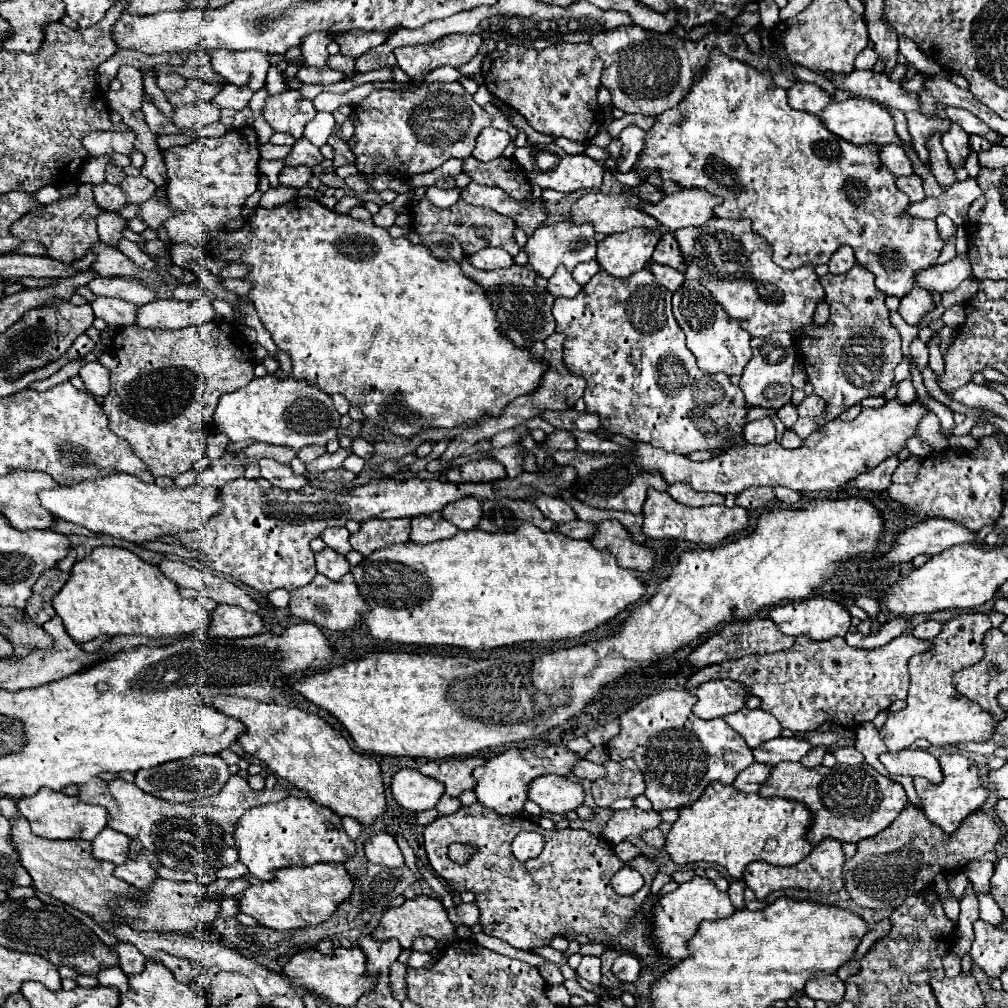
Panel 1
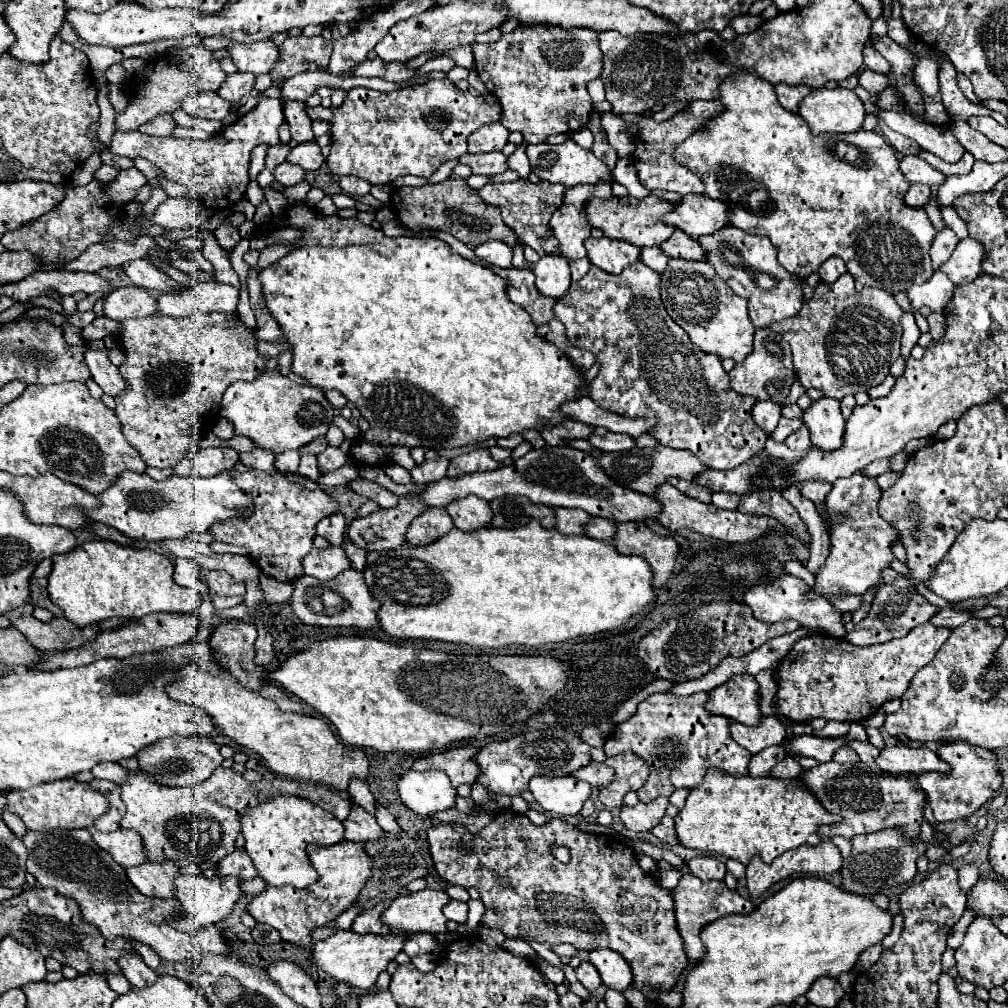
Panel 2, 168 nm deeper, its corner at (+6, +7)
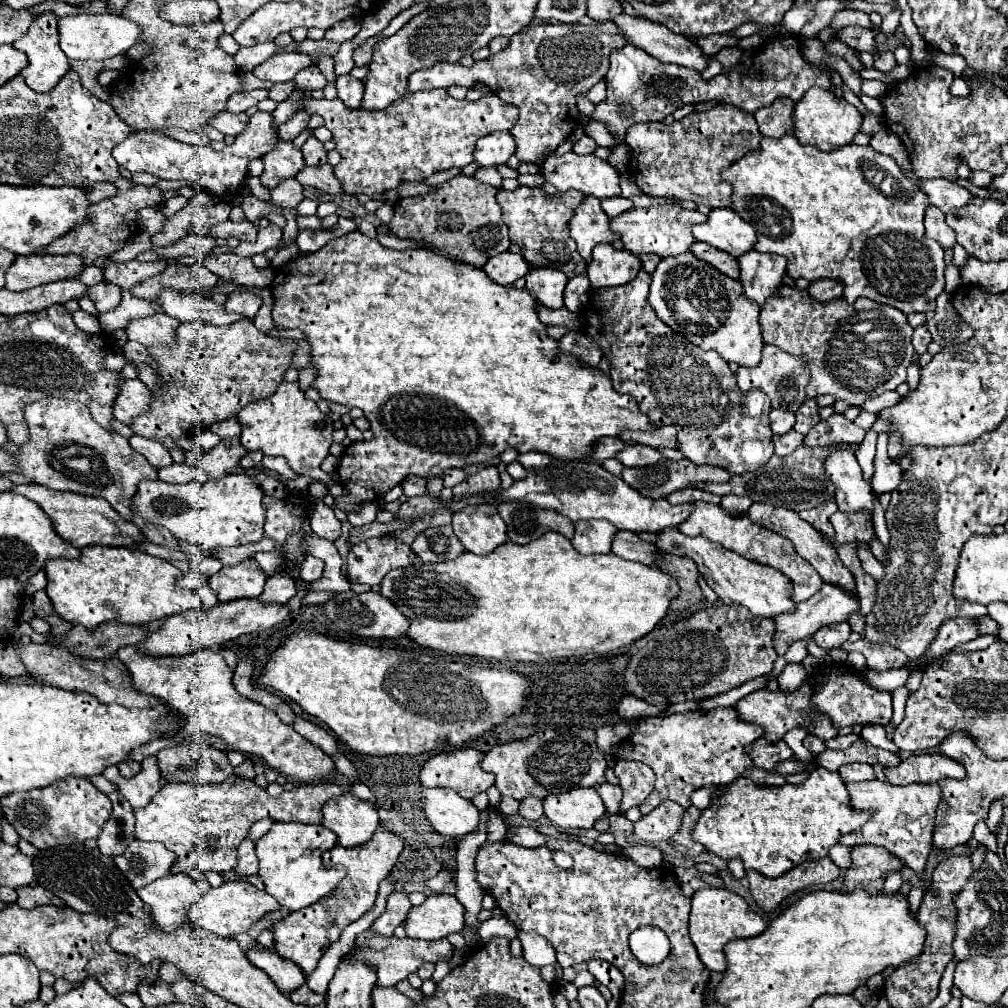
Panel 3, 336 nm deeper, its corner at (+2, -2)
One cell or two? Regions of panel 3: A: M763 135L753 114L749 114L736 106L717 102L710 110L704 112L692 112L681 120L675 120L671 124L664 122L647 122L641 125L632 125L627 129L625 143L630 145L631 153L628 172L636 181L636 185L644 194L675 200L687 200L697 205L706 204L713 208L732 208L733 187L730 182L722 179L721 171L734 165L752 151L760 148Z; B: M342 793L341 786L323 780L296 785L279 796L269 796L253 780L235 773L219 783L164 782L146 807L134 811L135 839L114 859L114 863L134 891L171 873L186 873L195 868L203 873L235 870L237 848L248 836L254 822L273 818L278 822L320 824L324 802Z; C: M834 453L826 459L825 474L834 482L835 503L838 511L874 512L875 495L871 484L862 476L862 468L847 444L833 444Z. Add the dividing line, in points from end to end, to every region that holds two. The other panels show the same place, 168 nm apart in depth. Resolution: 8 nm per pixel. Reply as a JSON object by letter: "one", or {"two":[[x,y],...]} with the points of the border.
{"A":"one","B":{"two":[[135,839],[161,841],[170,849],[177,856],[170,868],[171,872]]},"C":"one"}

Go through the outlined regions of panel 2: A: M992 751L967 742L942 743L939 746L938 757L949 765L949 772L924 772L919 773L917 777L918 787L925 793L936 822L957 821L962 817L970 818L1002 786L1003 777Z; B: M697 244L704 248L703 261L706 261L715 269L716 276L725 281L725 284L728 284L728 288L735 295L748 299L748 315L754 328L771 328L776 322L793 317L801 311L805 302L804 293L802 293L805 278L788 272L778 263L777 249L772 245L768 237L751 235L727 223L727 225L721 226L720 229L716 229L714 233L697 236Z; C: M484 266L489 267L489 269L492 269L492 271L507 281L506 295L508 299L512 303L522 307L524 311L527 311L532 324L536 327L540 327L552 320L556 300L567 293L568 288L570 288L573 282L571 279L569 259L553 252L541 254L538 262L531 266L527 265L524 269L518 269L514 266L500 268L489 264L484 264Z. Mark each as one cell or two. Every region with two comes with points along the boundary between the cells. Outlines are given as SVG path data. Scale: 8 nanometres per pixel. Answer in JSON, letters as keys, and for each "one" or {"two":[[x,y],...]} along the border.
{"A":"one","B":"one","C":{"two":[[530,266],[535,277],[534,283],[537,290],[545,296],[551,296],[555,300]]}}

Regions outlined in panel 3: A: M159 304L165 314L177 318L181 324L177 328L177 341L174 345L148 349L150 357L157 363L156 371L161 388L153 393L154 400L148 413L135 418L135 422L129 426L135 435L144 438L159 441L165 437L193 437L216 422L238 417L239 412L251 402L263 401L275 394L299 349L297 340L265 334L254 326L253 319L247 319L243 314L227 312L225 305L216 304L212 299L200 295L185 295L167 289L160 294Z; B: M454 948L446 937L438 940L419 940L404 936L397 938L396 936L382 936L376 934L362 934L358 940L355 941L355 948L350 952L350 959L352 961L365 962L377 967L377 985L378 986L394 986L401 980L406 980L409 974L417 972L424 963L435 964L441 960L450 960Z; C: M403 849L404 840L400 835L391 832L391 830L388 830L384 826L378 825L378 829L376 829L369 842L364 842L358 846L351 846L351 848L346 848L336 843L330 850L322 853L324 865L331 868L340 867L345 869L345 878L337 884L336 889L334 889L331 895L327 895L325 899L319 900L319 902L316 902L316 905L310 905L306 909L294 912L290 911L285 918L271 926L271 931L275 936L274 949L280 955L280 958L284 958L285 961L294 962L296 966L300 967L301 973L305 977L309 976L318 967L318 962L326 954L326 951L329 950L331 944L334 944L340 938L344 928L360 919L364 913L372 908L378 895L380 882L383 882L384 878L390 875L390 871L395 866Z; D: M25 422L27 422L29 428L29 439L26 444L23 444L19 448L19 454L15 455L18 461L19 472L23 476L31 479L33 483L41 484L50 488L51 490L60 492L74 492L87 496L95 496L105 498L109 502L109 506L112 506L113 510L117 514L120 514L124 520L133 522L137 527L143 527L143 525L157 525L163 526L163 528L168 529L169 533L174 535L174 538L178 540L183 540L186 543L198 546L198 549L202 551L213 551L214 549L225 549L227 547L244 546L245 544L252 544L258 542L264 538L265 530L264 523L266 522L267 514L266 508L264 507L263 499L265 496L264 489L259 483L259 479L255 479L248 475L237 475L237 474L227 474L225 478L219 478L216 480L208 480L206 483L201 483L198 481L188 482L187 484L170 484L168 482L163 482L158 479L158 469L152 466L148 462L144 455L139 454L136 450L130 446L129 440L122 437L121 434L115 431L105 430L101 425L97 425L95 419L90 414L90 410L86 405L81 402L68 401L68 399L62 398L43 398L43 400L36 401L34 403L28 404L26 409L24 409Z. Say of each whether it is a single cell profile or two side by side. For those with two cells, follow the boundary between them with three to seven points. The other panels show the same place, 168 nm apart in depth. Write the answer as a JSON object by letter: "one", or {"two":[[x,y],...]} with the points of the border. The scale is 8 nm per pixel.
{"A":{"two":[[245,318],[226,325],[214,325],[209,321],[200,319],[183,321],[181,323]]},"B":"one","C":"one","D":{"two":[[157,479],[146,479],[138,484],[131,500],[133,521]]}}

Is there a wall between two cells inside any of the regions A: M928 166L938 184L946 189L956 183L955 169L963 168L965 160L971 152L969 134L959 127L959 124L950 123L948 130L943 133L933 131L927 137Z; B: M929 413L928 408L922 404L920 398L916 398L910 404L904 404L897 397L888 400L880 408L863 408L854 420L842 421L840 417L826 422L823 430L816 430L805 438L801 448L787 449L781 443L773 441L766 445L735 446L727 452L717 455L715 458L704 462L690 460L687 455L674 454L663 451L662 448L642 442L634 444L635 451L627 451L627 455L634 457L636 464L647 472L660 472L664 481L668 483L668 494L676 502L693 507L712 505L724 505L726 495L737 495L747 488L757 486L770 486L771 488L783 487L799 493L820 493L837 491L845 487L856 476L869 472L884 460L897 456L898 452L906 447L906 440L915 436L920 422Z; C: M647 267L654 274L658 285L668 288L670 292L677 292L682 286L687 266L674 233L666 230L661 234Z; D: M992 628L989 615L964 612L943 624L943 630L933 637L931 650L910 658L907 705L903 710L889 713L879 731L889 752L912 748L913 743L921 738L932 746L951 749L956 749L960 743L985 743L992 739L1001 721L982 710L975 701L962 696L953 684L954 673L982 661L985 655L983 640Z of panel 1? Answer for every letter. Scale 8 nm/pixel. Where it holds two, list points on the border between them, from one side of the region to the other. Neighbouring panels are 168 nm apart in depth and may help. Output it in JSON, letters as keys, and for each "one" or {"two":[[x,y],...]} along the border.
{"A":{"two":[[943,133],[940,136],[942,149],[953,170]]},"B":{"two":[[669,485],[681,481],[697,491],[711,491],[720,493],[724,497]]},"C":{"two":[[651,261],[668,265],[683,273]]},"D":"one"}

